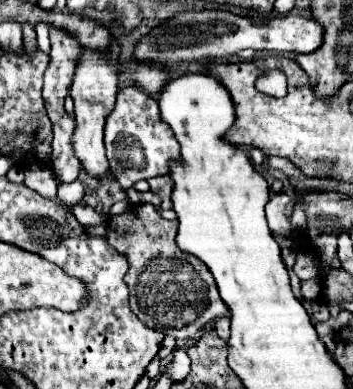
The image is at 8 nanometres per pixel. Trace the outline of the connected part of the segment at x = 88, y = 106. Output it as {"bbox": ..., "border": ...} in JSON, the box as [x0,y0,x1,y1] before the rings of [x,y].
{"bbox":[71,44,121,178],"border":[[[115,44],[111,46],[109,60],[105,60],[103,54],[91,54],[91,50],[87,50],[87,54],[81,54],[81,60],[77,64],[77,72],[73,78],[73,86],[71,86],[71,98],[75,102],[75,110],[73,110],[75,134],[71,138],[71,146],[83,170],[91,174],[93,178],[103,178],[105,174],[109,174],[109,162],[107,162],[105,146],[103,146],[103,128],[105,128],[107,116],[115,108],[115,98],[119,92],[119,86],[117,86],[119,78],[115,74],[115,58],[119,56],[119,52],[121,48]]]}

